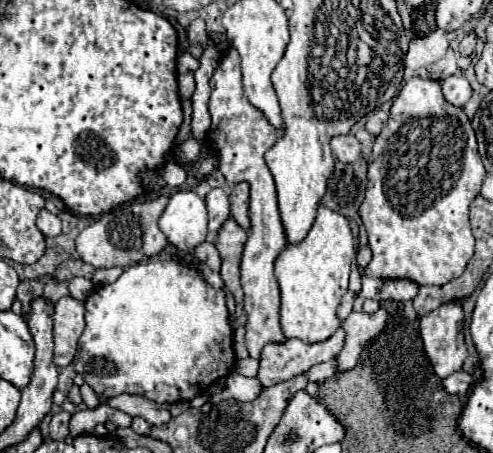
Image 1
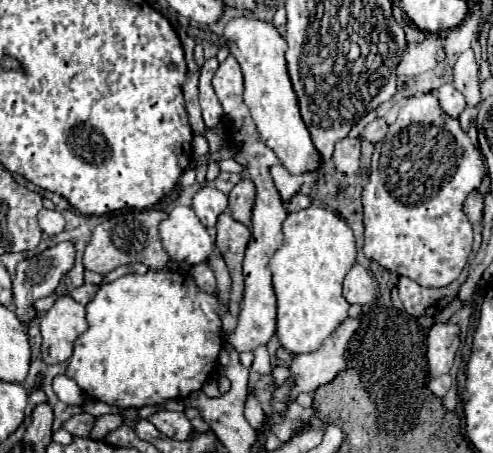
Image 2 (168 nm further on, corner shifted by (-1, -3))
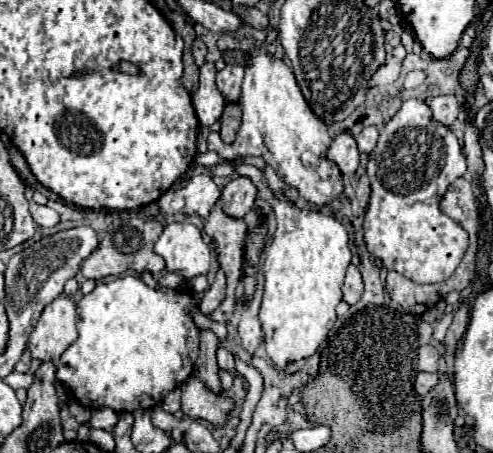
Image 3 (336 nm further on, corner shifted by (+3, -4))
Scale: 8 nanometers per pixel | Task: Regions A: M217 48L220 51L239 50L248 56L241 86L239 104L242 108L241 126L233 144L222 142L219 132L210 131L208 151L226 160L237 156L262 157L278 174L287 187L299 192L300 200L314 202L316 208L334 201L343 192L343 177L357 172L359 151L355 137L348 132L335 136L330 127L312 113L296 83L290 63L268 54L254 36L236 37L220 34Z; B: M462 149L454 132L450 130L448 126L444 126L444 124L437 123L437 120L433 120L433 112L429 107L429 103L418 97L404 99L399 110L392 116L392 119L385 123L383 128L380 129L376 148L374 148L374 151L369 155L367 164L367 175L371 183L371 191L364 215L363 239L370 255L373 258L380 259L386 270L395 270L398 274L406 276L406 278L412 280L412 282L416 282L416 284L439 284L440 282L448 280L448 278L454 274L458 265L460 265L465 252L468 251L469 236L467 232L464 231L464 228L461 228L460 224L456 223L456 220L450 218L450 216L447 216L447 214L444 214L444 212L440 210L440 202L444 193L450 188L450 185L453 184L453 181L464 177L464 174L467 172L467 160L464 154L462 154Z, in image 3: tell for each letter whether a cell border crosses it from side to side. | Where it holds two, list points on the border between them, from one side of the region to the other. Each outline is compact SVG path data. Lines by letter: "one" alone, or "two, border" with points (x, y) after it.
A: two, border (333, 136), (326, 156), (335, 163), (343, 176)
B: one

